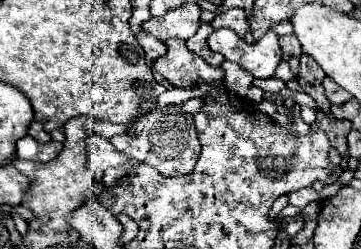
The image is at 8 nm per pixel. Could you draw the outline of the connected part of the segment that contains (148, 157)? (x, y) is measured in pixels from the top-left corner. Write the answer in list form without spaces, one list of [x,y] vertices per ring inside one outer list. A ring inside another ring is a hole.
[[[165,106],[159,110],[153,110],[133,124],[127,126],[125,134],[113,136],[109,140],[119,152],[127,154],[129,158],[153,166],[163,176],[185,176],[191,174],[201,146],[197,140],[197,130],[193,124],[193,114],[187,114],[181,110],[181,106]]]

